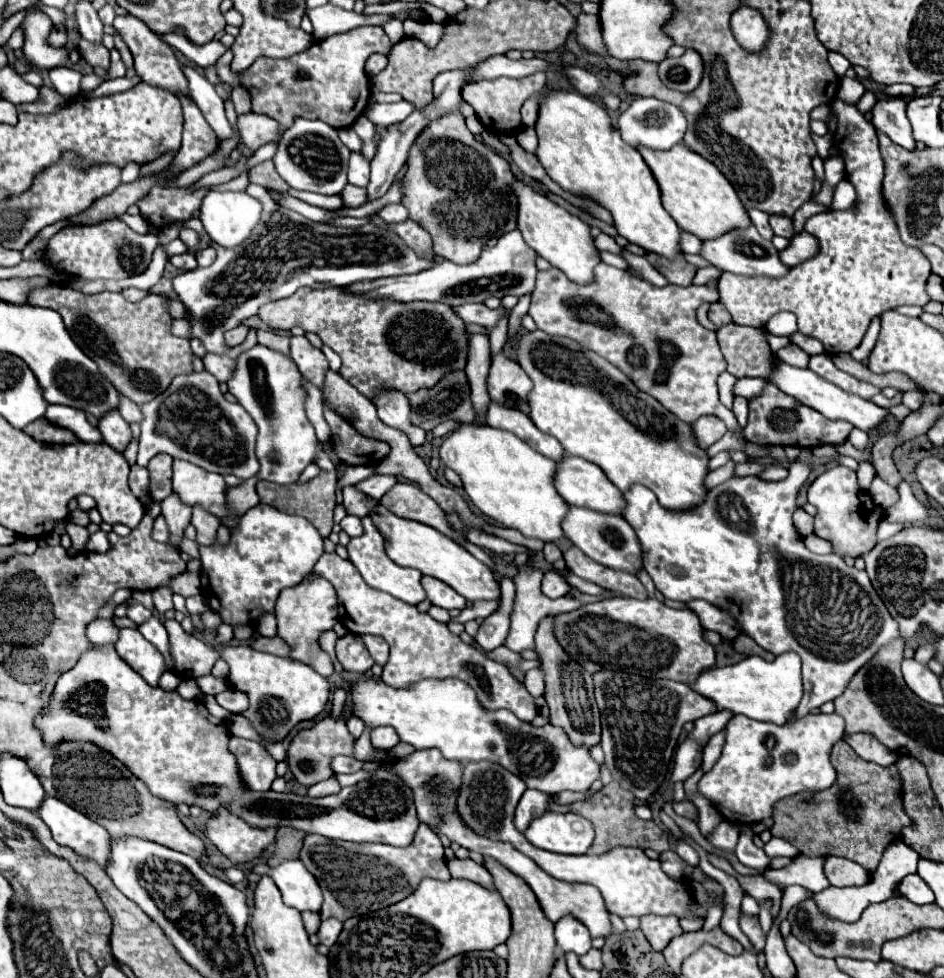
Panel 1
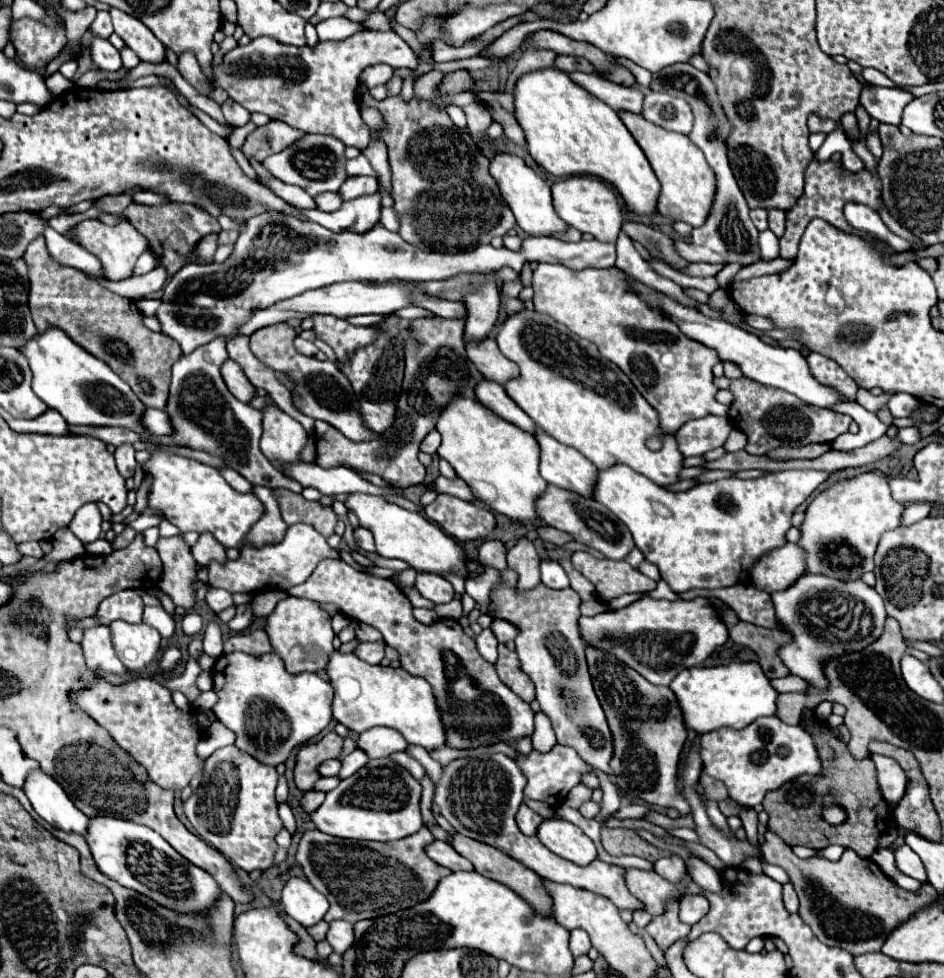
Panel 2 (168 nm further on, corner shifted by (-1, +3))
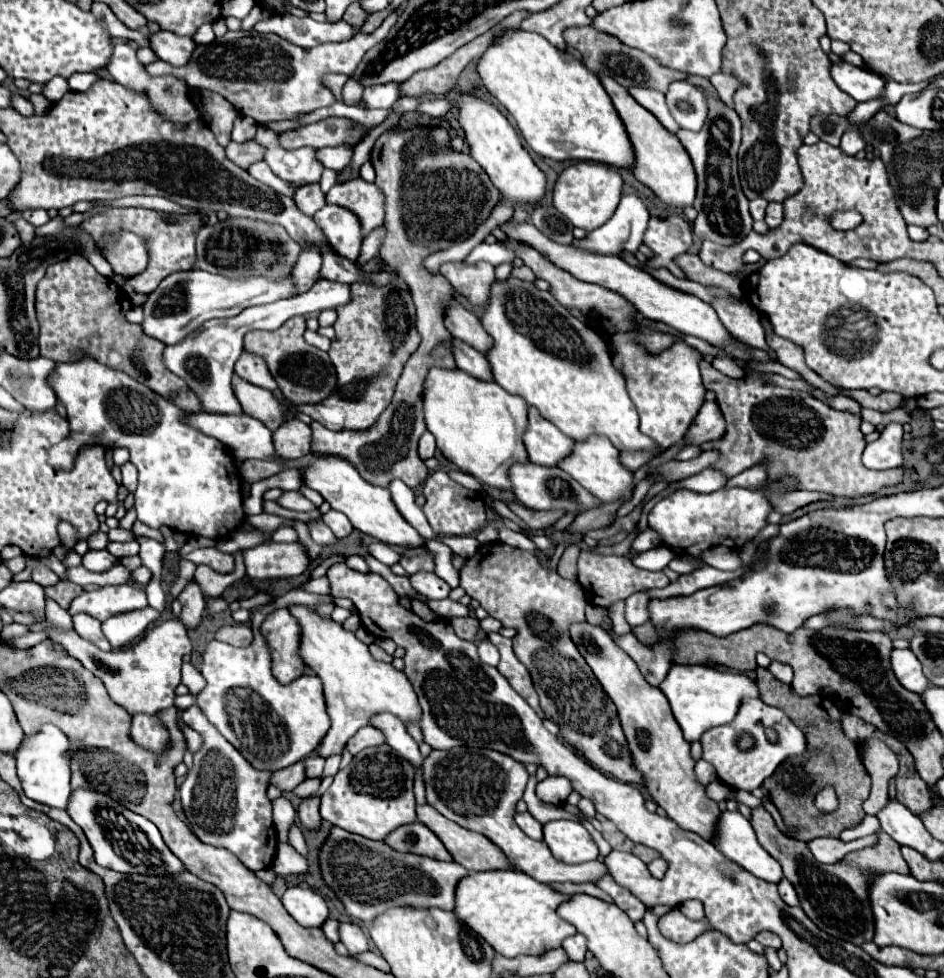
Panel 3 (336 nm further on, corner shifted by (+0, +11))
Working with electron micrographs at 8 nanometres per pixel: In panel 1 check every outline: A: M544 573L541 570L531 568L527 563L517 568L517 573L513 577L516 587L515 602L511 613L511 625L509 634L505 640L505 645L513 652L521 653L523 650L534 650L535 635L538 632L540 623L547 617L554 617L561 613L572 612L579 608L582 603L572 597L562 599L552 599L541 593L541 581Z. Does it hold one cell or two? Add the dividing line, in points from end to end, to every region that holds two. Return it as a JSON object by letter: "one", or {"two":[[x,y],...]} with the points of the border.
{"A":"one"}

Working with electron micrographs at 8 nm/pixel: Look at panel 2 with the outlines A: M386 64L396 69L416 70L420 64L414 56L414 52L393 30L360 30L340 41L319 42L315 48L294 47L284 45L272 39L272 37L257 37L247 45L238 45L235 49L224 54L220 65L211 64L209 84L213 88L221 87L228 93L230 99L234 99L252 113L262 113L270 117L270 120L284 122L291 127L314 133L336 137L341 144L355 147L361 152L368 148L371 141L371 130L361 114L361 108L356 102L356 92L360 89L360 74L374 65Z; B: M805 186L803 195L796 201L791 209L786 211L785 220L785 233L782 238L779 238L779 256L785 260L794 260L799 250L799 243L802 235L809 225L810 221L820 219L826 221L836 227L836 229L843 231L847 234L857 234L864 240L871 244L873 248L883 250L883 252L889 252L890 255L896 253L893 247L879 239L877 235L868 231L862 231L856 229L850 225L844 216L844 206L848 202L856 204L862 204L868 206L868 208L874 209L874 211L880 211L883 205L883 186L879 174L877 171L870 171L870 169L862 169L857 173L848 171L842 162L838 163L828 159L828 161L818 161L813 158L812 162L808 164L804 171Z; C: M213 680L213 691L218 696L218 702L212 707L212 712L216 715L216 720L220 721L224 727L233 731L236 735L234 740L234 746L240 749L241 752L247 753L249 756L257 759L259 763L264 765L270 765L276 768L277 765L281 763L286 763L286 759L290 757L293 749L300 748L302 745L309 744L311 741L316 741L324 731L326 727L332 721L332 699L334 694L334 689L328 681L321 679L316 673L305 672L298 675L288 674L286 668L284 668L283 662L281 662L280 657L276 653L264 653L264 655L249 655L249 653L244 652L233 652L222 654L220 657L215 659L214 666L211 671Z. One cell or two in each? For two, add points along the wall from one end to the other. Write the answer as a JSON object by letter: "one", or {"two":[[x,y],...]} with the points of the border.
{"A":"one","B":"one","C":"one"}

